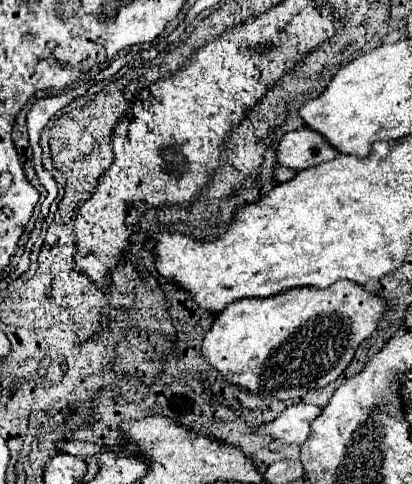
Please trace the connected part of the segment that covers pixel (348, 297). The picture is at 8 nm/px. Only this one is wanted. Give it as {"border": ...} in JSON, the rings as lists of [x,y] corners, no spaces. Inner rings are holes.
{"border":[[[336,281],[326,289],[286,289],[278,297],[238,299],[218,313],[202,341],[202,355],[230,383],[260,397],[296,399],[336,381],[350,365],[358,345],[368,339],[388,311],[388,299],[366,291],[352,281]]]}

